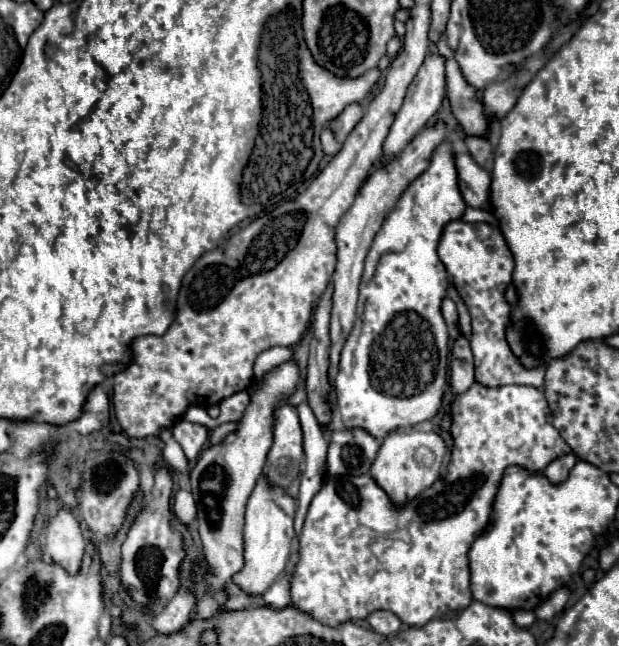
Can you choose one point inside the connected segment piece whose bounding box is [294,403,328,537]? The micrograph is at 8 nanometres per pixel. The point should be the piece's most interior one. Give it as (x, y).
(315, 443)

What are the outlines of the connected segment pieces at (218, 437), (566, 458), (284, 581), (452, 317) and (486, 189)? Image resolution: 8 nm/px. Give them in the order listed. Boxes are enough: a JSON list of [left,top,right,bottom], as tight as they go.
[[209,422,237,445],[544,453,576,483],[262,549,298,607],[442,297,460,339],[454,153,490,209]]

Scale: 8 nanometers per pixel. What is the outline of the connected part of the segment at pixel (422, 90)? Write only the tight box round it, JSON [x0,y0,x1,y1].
[382,53,446,165]

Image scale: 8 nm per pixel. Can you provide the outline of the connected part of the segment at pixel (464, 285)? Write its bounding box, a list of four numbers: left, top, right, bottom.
[438,219,544,389]

